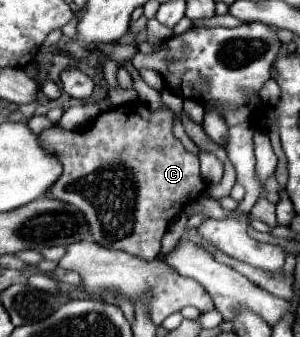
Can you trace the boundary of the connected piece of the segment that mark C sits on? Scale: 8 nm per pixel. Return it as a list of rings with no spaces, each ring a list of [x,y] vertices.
[[[117,107],[101,113],[85,131],[63,131],[59,127],[49,127],[39,135],[39,143],[63,165],[61,177],[51,185],[45,197],[77,207],[85,215],[95,243],[107,249],[125,251],[143,261],[153,261],[157,257],[167,225],[183,211],[187,203],[199,199],[203,195],[201,191],[207,189],[199,169],[199,157],[187,151],[173,135],[171,109],[151,111],[145,107],[145,115],[137,115],[129,107]]]

